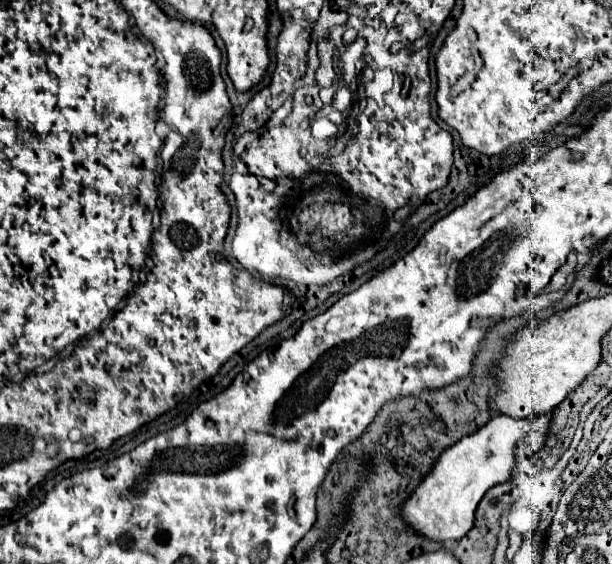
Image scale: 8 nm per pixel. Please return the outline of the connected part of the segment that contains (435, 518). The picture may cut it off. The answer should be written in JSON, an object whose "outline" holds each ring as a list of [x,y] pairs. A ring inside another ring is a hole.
{"outline":[[[546,412],[534,418],[512,418],[506,414],[498,414],[478,432],[464,436],[440,456],[434,470],[430,470],[422,484],[414,490],[408,504],[402,506],[402,516],[406,518],[406,522],[418,534],[432,540],[454,542],[464,538],[474,526],[474,512],[486,490],[510,480],[516,466],[518,444],[528,442],[534,452],[540,452],[544,448],[552,414],[554,412]]]}

